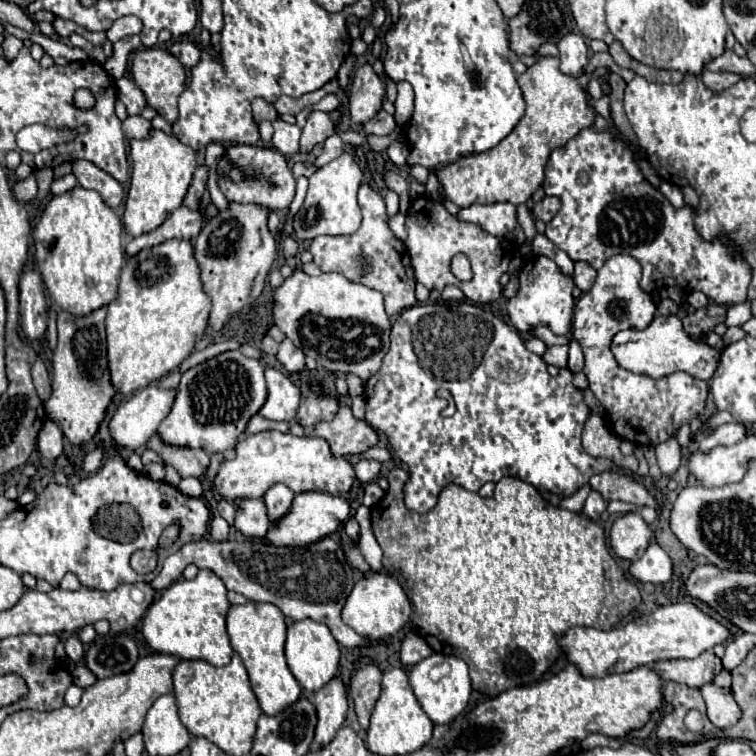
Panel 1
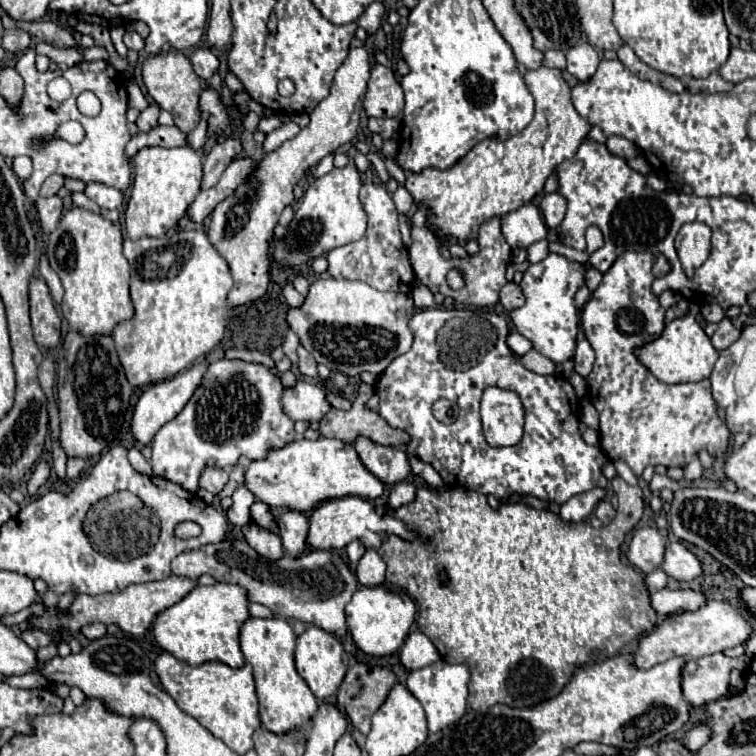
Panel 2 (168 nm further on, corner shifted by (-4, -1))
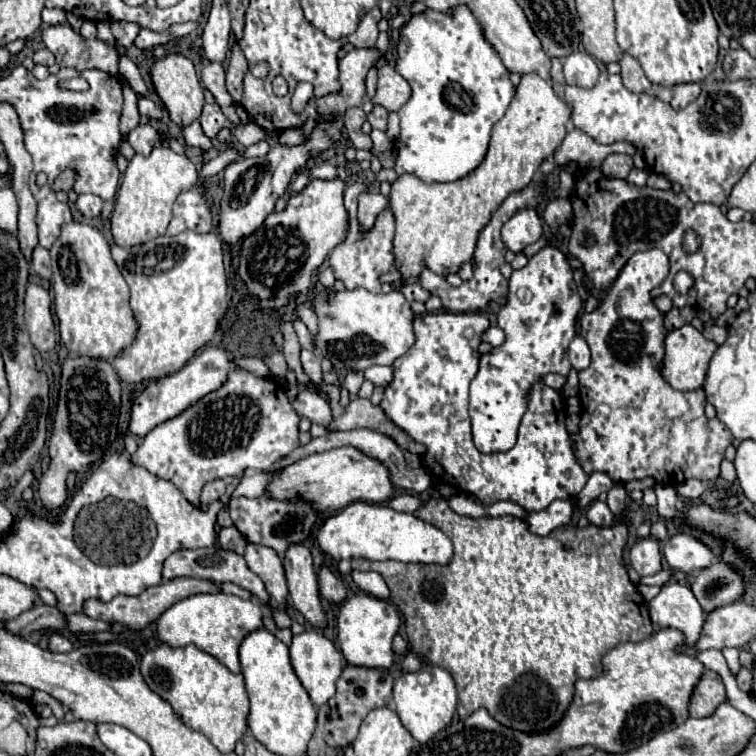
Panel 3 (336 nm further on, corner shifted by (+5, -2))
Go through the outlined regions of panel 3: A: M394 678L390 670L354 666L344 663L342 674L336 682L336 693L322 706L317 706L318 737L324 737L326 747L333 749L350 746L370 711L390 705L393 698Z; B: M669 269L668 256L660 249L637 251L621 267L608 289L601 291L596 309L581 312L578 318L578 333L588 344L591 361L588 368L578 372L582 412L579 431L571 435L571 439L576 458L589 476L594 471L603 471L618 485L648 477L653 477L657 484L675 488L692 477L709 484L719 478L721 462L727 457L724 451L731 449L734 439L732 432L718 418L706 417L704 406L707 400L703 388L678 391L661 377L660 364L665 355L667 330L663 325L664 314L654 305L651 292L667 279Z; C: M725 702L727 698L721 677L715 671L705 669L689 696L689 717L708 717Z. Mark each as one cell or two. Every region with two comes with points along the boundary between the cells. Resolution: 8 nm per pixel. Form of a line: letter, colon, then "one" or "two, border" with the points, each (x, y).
A: one
B: one
C: one

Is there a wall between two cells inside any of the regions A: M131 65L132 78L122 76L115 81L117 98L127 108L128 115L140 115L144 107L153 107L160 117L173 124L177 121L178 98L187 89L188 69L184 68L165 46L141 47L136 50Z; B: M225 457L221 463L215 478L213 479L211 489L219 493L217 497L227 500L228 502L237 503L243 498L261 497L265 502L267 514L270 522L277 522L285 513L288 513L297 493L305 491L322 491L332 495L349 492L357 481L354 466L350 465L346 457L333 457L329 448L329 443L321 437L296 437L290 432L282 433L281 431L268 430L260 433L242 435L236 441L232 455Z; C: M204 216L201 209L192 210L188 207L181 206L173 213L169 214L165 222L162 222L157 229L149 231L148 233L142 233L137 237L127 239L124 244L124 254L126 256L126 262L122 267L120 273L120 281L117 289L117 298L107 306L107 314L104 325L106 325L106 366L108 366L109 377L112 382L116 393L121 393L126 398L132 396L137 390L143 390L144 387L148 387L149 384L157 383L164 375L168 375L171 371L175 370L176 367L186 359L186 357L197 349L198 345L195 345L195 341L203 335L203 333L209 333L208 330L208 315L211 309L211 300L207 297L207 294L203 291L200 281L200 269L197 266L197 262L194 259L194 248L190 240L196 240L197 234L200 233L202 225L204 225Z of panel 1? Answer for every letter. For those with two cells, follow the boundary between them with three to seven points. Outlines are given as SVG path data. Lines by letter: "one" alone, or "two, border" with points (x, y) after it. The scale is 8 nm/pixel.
A: two, border (132, 78), (144, 95), (147, 104)
B: two, border (295, 494), (285, 484), (276, 483), (261, 497)
C: two, border (189, 241), (186, 239), (170, 238), (148, 248), (143, 248), (133, 256), (126, 258)

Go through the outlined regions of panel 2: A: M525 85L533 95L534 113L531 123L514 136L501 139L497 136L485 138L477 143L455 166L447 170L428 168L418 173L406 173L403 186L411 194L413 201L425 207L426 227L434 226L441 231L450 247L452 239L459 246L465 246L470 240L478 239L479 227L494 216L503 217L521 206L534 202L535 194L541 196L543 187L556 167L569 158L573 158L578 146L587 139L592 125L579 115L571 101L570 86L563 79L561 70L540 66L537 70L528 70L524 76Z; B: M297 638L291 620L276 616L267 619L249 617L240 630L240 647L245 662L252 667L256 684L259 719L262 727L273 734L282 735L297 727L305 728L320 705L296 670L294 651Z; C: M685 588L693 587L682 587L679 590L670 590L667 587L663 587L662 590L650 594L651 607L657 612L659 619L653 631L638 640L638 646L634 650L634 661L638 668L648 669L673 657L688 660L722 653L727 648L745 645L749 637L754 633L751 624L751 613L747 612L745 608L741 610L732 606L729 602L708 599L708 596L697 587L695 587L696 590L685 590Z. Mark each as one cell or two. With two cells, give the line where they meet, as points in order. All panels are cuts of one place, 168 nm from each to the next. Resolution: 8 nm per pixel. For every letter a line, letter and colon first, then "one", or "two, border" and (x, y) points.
A: one
B: one
C: two, border (708, 599), (704, 605), (693, 611), (678, 611), (659, 618)

